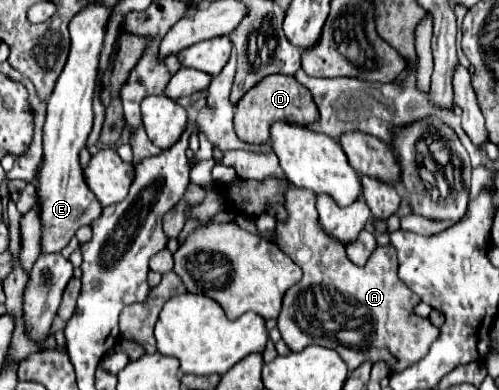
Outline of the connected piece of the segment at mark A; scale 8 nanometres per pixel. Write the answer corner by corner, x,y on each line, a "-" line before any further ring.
292,182
286,184
286,190
284,208
288,212
288,218
284,222
276,222
276,236
272,238
272,244
276,244
302,268
302,280
286,290
282,312
278,316
278,330
288,348
292,352
300,352
312,344
332,348
342,356
348,372
356,370
362,362
374,364
378,360
384,360
392,372
400,372
424,358
440,330
428,318
414,316
412,310
420,298
398,278
398,260
394,246
378,246
366,266
352,264
347,258
345,247
320,232
320,226
316,224
316,194
298,188

